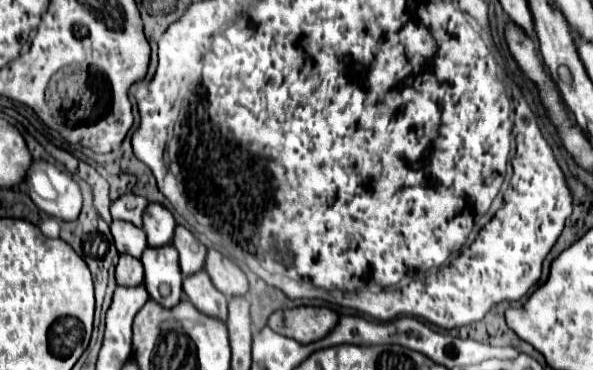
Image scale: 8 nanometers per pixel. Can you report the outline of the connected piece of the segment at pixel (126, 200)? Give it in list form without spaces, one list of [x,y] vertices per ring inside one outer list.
[[[126,193],[110,203],[110,215],[112,219],[124,219],[124,221],[134,223],[136,227],[142,227],[142,211],[146,205],[148,201],[144,197]]]

